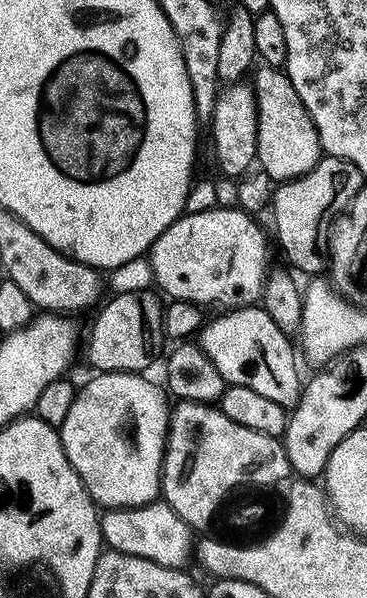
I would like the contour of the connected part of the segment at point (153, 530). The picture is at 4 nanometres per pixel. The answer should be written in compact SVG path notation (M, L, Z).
M159 499L151 505L135 509L107 509L101 514L102 540L109 548L122 554L136 555L137 558L151 559L154 563L169 569L185 568L193 556L192 530L189 525L172 511L172 507Z

